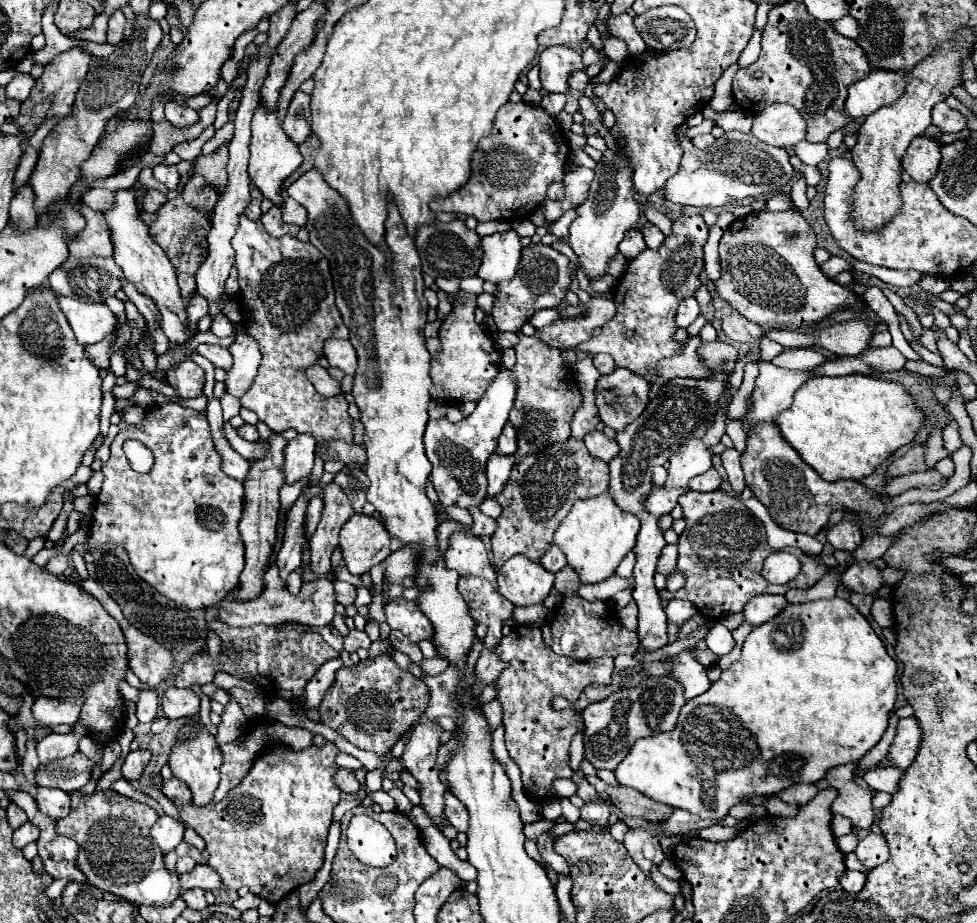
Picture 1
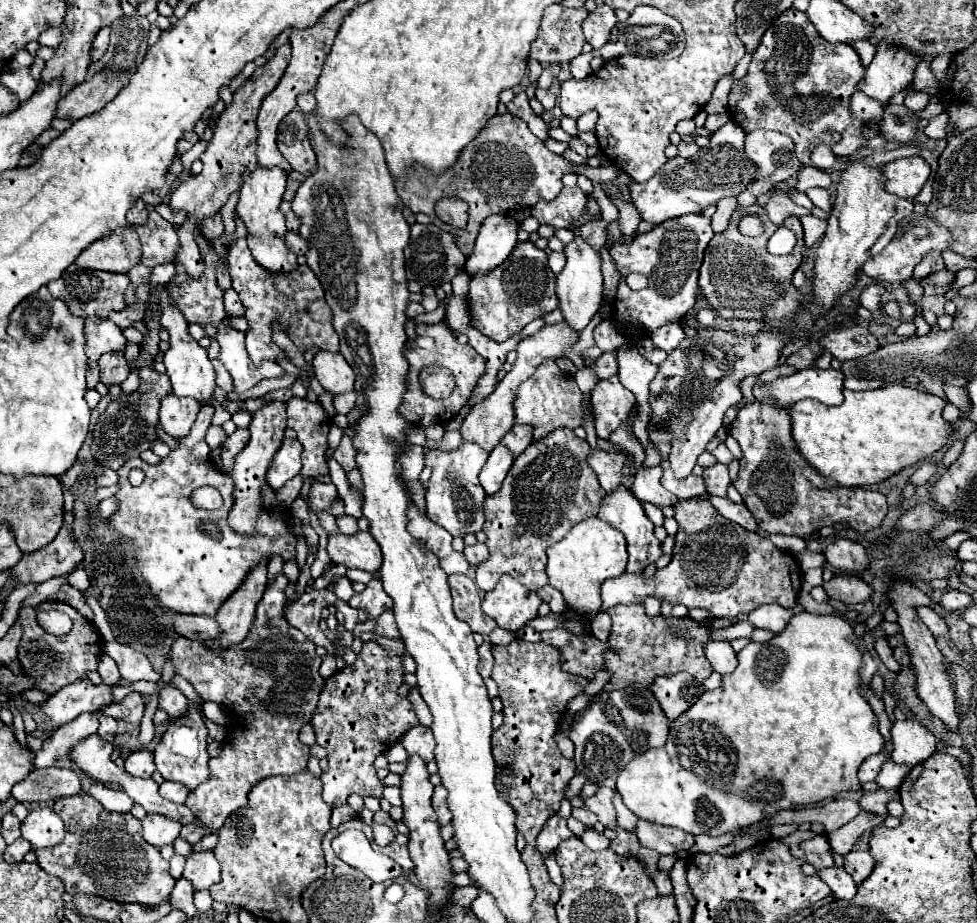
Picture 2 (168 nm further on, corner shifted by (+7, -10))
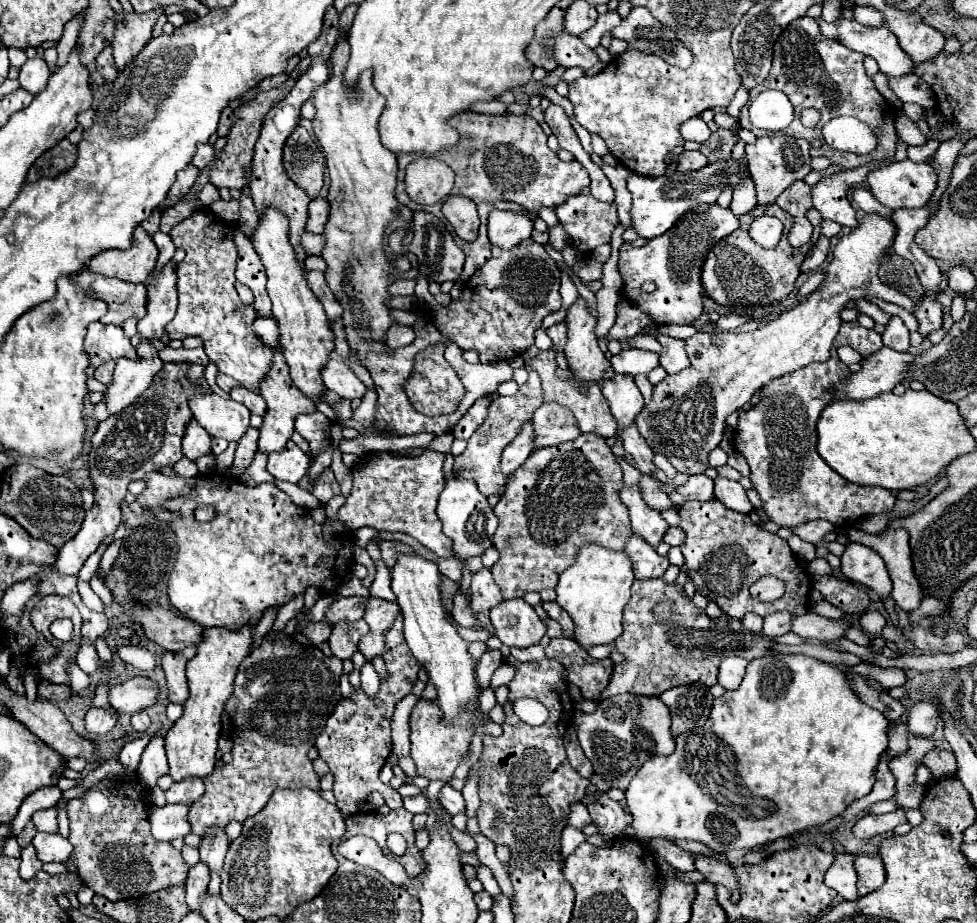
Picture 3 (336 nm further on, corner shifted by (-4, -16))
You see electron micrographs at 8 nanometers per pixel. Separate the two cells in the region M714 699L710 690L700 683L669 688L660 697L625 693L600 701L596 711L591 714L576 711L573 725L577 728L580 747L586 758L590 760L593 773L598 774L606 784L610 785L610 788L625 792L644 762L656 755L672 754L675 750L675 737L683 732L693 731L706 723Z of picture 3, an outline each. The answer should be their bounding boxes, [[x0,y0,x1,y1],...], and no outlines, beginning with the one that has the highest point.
[[659,683,715,737],[573,693,675,792]]

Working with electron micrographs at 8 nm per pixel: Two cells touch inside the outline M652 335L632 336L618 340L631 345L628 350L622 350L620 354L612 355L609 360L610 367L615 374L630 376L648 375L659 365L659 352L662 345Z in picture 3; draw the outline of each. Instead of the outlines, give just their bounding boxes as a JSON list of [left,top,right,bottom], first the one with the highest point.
[[618,335,662,354],[609,348,659,375]]

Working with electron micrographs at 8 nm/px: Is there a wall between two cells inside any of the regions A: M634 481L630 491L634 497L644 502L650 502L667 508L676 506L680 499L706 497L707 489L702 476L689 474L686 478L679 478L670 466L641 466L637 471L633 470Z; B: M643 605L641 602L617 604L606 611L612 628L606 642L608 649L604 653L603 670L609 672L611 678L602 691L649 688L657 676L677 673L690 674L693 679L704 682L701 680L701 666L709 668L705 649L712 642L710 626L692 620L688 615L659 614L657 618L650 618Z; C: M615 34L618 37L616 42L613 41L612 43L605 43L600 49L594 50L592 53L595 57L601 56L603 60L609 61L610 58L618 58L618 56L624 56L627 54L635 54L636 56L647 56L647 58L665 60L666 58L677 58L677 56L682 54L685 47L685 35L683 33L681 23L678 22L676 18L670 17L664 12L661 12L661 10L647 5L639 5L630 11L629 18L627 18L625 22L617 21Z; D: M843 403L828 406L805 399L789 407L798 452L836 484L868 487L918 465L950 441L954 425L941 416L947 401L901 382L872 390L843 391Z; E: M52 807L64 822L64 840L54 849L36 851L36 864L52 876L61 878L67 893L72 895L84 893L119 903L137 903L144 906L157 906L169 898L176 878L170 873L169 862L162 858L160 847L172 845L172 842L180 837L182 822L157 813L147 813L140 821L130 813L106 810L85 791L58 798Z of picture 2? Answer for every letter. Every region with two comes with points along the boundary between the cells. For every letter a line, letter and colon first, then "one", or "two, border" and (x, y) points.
A: two, border (665, 466), (661, 482), (670, 492), (680, 498)
B: one
C: one
D: one
E: two, border (141, 821), (140, 833), (142, 837), (148, 843), (159, 847)

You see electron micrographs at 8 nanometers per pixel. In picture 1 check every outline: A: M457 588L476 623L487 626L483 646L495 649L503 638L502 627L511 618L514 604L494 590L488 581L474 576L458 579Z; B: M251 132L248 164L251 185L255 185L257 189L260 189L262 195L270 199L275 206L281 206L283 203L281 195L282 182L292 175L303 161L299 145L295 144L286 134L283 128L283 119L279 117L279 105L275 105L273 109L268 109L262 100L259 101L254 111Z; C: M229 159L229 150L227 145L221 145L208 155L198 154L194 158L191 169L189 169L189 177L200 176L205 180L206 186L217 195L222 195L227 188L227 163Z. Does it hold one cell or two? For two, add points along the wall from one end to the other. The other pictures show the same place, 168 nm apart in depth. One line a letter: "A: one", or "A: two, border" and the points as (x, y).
A: one
B: one
C: one

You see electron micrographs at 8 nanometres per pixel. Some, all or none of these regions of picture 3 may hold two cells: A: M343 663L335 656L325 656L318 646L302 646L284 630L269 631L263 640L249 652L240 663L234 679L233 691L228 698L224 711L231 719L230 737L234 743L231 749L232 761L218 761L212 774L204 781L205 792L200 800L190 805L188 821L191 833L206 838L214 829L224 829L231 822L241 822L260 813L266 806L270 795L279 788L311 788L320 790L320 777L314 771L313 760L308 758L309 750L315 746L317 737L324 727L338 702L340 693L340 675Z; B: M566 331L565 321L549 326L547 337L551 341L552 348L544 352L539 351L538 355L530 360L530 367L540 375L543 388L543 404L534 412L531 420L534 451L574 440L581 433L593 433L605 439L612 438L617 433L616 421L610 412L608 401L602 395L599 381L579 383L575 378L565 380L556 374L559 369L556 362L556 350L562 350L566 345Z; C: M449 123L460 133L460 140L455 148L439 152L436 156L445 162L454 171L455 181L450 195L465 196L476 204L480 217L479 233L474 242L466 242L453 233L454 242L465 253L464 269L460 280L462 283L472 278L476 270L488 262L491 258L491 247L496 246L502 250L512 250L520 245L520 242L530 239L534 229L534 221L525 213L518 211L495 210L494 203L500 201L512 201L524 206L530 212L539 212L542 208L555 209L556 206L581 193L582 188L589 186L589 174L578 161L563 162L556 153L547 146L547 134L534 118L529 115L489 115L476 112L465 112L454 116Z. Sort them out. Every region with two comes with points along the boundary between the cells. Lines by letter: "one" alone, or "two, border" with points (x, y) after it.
A: one
B: two, border (543, 403), (557, 402), (564, 405), (571, 411), (581, 432)
C: two, border (494, 209), (489, 213), (486, 223), (487, 237), (491, 246)

